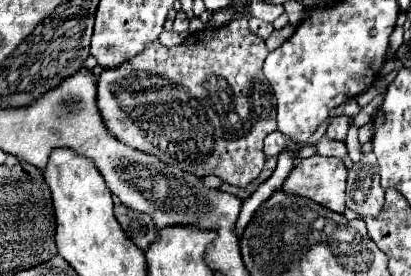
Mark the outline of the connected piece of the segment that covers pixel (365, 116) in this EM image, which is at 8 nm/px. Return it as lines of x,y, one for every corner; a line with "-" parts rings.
367,104
367,106
365,106
365,108
363,108
355,118
353,118
353,122
351,122
351,124
353,124
355,128
361,128
361,126
365,126
365,124
369,124
369,122
373,120
375,112
377,112
377,110
375,110
375,106
373,106
373,104

